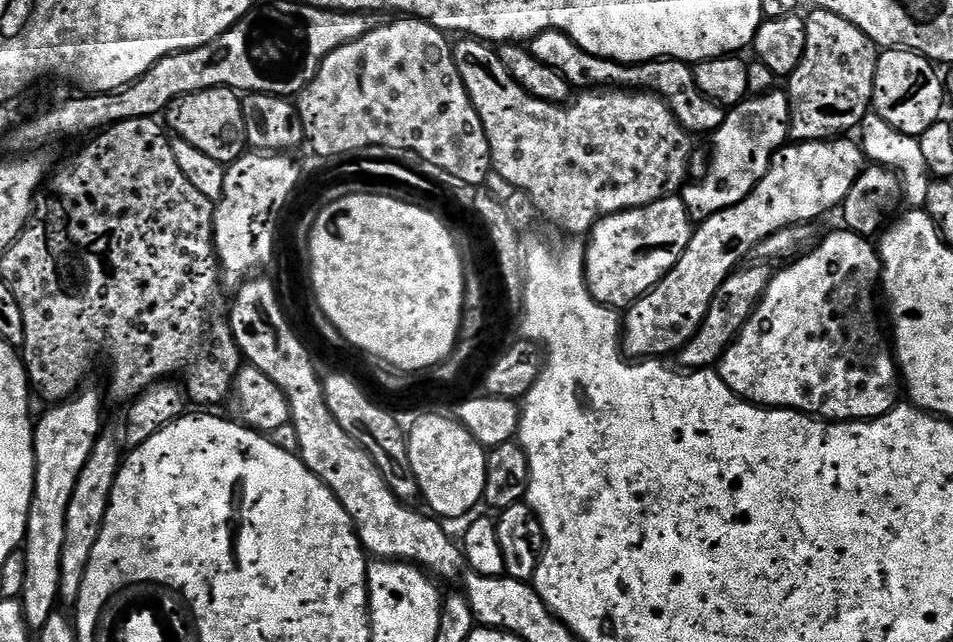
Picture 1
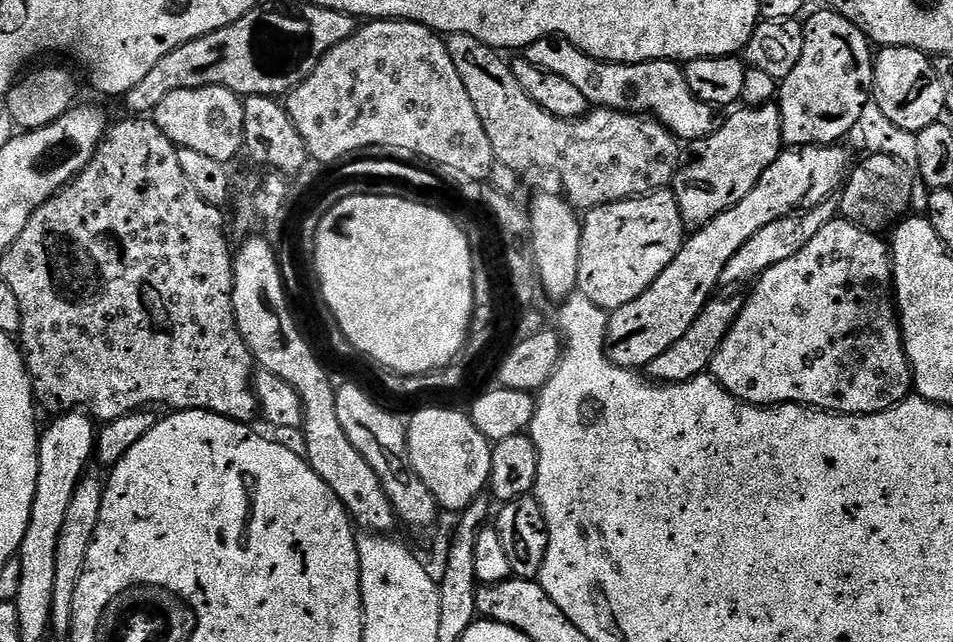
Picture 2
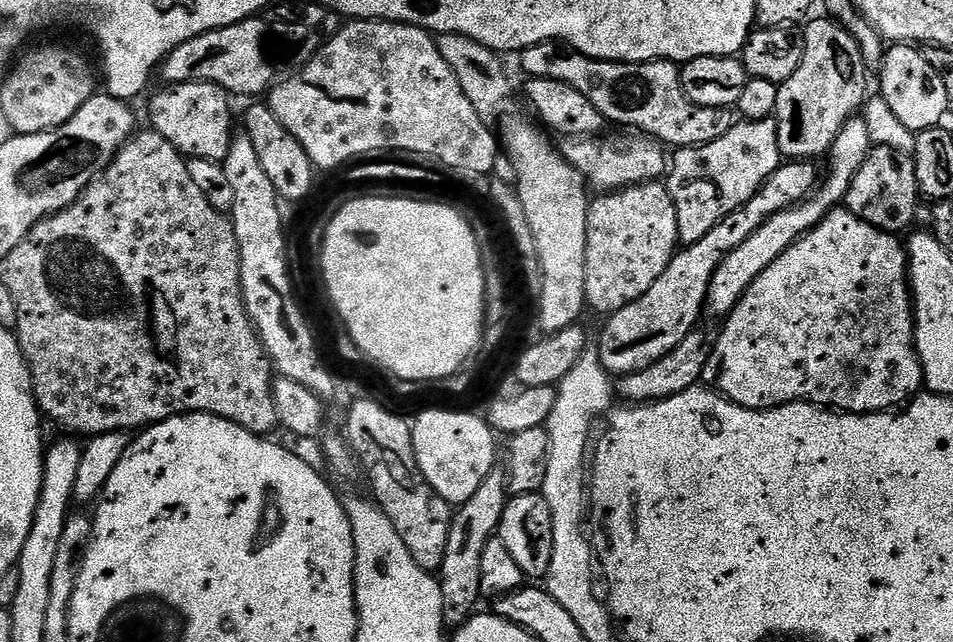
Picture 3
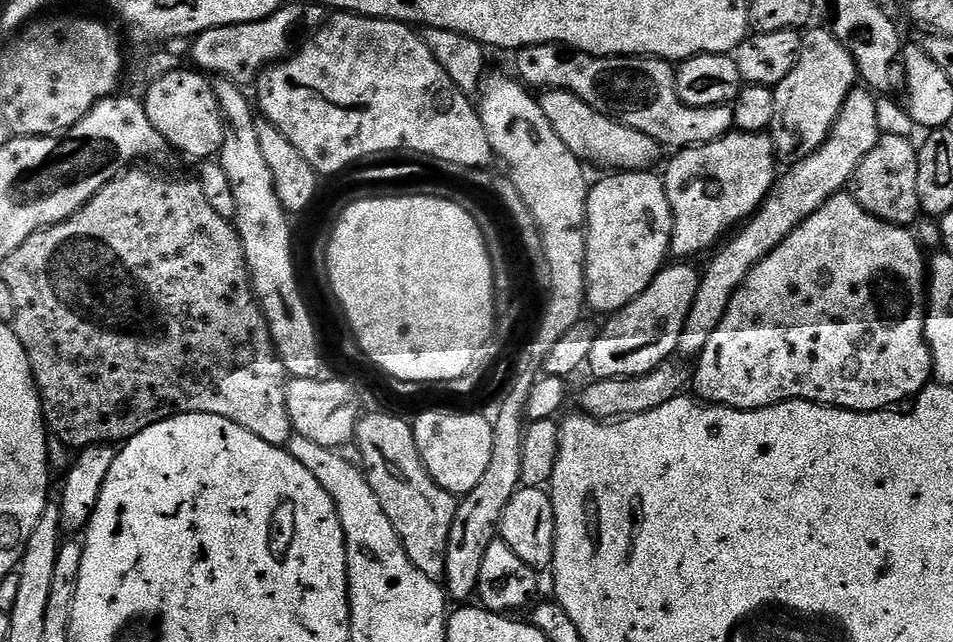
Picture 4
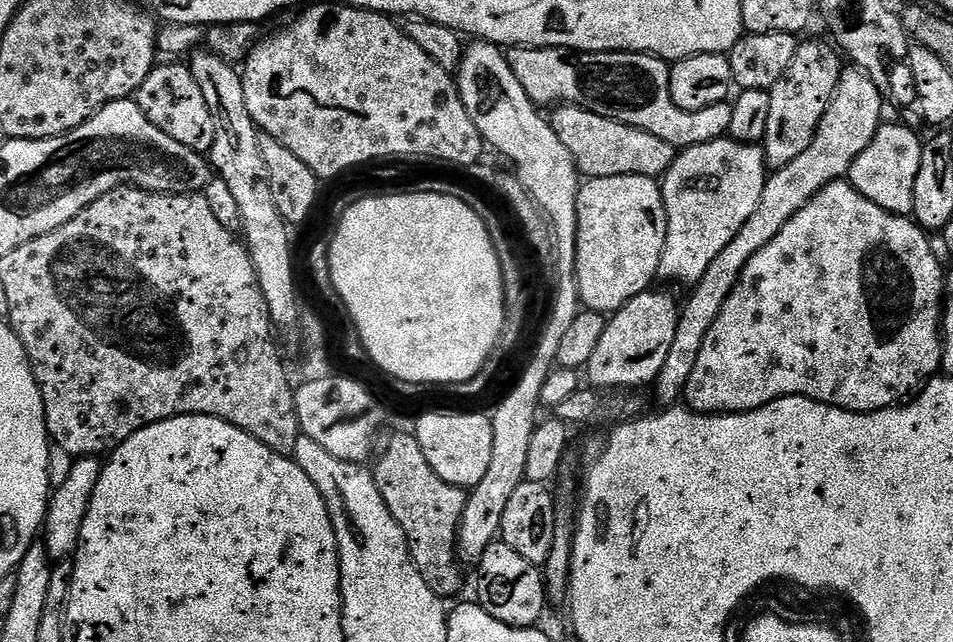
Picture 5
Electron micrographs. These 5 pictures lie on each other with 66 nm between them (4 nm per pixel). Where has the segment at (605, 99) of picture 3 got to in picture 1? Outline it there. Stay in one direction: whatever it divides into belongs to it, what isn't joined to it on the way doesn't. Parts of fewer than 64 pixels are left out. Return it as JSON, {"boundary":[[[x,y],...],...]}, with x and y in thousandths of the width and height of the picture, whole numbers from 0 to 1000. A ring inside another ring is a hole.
{"boundary":[[[573,47],[556,64],[560,90],[577,103],[577,109],[586,109],[590,121],[604,140],[671,140],[683,143],[685,150],[694,150],[703,165],[703,171],[711,184],[714,195],[727,213],[742,213],[753,202],[760,188],[761,170],[751,162],[737,140],[732,140],[732,128],[727,101],[716,93],[683,93],[677,100],[650,100],[636,90],[627,90],[611,72],[607,72],[593,50]]]}

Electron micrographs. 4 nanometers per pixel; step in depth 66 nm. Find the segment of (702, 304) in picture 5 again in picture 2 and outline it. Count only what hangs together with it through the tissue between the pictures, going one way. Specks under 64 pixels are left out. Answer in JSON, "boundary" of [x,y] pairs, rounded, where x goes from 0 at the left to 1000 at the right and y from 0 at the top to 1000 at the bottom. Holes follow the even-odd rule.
{"boundary":[[[865,308],[859,315],[861,318],[854,319],[849,330],[841,329],[816,346],[808,346],[808,352],[800,352],[800,358],[795,358],[795,364],[791,364],[791,371],[787,371],[787,377],[782,377],[779,389],[774,389],[774,396],[770,396],[770,402],[762,408],[762,421],[758,421],[756,442],[762,445],[783,441],[784,444],[792,438],[793,431],[800,428],[808,414],[816,414],[816,408],[825,408],[825,402],[833,402],[833,396],[837,396],[837,389],[842,389],[842,383],[846,383],[846,377],[850,377],[850,371],[854,371],[854,364],[858,364],[863,352],[878,341],[881,329],[880,310]]]}

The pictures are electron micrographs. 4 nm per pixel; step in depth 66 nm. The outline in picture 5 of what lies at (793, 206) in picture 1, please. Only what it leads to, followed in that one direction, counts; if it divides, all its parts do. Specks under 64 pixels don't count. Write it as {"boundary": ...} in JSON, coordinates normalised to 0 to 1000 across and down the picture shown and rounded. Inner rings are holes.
{"boundary":[[[681,452],[669,458],[665,464],[661,464],[661,470],[657,470],[657,477],[653,477],[647,486],[641,488],[640,497],[634,509],[632,528],[627,533],[627,539],[623,544],[623,551],[619,558],[615,575],[615,592],[620,603],[626,607],[672,607],[677,601],[683,600],[687,593],[688,586],[695,576],[695,570],[699,564],[699,551],[703,551],[703,539],[707,534],[707,514],[711,514],[711,495],[714,494],[715,475],[709,474],[709,467],[701,455],[688,455],[689,452]]]}

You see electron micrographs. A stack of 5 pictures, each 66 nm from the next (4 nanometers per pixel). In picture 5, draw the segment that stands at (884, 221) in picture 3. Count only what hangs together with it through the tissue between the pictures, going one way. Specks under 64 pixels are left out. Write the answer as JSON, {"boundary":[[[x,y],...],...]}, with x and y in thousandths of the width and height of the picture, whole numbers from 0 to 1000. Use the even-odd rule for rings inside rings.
{"boundary":[[[949,190],[924,192],[913,227],[900,240],[896,259],[892,259],[889,282],[895,287],[913,315],[925,321],[934,333],[957,336],[959,321],[959,283],[963,283],[963,265],[967,259],[970,218]]]}

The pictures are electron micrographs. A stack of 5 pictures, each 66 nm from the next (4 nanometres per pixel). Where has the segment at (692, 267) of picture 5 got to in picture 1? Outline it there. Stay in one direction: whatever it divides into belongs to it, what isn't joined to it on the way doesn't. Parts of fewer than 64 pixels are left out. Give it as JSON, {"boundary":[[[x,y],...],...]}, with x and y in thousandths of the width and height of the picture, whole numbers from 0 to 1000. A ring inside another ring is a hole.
{"boundary":[[[811,140],[799,150],[786,148],[776,162],[767,164],[761,173],[758,196],[753,196],[753,202],[746,207],[746,218],[747,251],[743,255],[743,269],[731,287],[722,283],[716,294],[716,310],[727,346],[745,340],[779,315],[779,308],[786,305],[795,290],[795,283],[800,283],[812,240],[816,232],[824,229],[829,218],[829,159],[826,142]]]}

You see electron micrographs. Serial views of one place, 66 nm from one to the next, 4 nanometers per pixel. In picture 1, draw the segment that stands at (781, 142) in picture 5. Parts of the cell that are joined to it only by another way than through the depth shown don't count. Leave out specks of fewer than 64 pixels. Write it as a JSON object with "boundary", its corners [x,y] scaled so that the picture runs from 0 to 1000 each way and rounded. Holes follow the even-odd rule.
{"boundary":[[[856,12],[846,25],[846,78],[837,109],[826,120],[829,212],[832,220],[872,218],[901,201],[915,165],[921,76],[900,40]]]}

